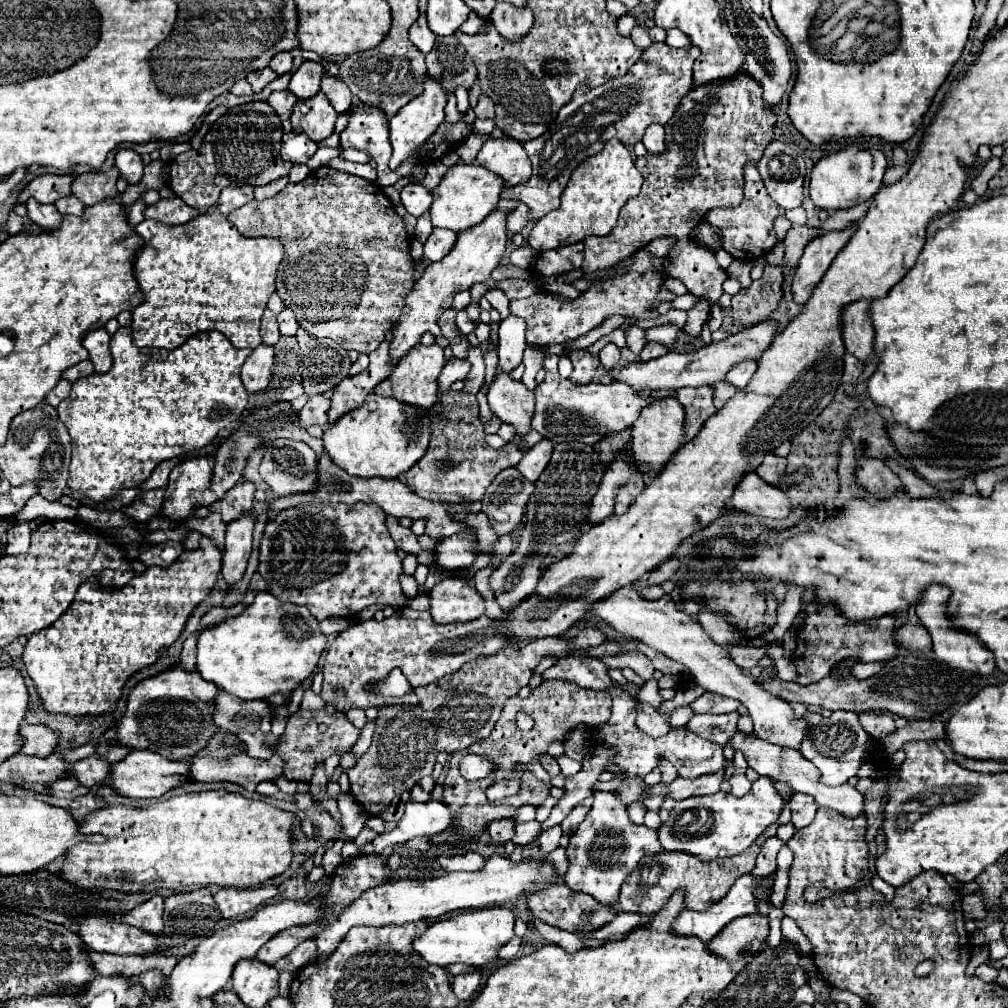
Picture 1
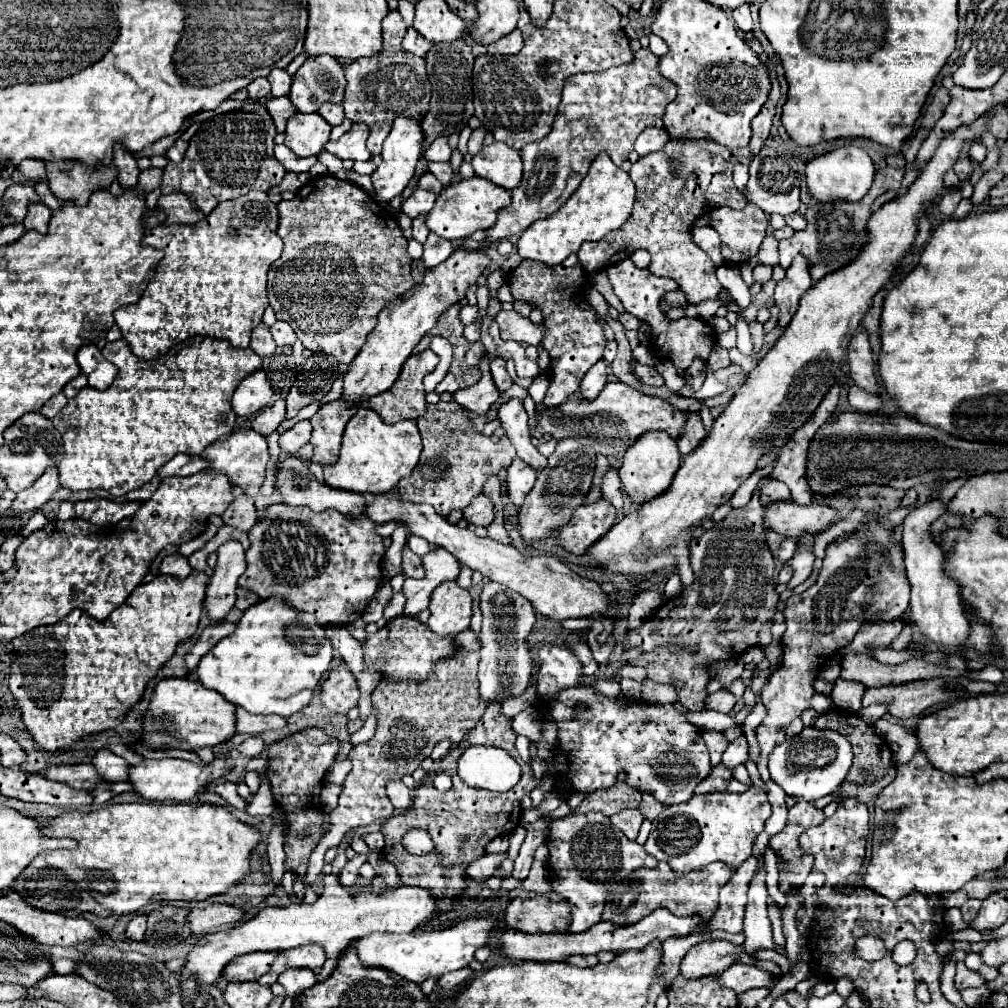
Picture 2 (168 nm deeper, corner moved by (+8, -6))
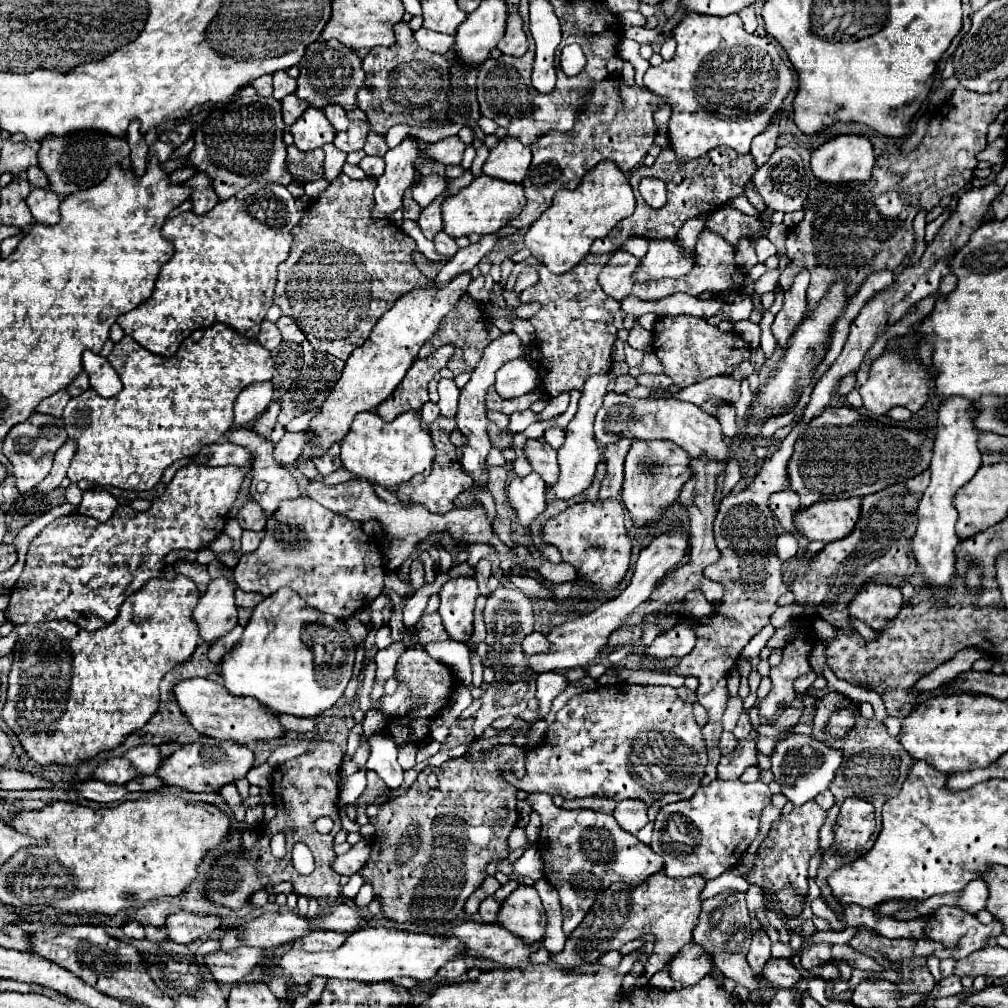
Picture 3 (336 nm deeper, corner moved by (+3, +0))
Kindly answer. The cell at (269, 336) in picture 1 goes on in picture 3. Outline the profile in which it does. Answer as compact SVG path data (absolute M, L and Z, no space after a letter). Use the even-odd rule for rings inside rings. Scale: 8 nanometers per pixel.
M264 320L264 322L262 322L262 328L260 328L260 334L258 334L258 342L260 342L266 350L274 350L274 348L282 342L282 336L280 336L276 324Z

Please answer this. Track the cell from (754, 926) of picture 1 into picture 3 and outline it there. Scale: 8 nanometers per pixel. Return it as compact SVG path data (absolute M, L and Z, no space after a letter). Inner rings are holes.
M686 944L686 948L682 948L672 958L668 974L676 982L692 986L698 984L712 970L714 970L714 960L704 948L698 948L698 944Z

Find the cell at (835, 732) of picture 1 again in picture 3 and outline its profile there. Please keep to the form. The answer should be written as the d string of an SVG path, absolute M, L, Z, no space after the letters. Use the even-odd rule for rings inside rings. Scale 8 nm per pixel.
M790 732L784 740L780 740L770 756L774 780L780 784L782 794L794 804L800 806L808 800L814 800L820 792L828 790L828 786L834 782L836 770L842 764L842 750L830 748L826 742L820 742L808 734L796 734Z

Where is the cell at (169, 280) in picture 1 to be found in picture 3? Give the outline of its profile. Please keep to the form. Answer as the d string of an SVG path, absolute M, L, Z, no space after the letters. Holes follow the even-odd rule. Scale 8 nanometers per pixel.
M254 182L236 196L218 202L204 216L184 212L176 218L170 218L162 226L162 236L176 246L176 252L172 260L166 262L166 266L162 266L152 296L134 310L118 316L118 324L140 346L164 358L170 358L194 330L212 326L216 322L234 328L238 334L246 338L256 338L260 322L264 320L268 308L272 306L276 268L280 262L288 258L288 250L292 244L290 230L302 218L304 208L306 204L294 198L286 190L286 186Z

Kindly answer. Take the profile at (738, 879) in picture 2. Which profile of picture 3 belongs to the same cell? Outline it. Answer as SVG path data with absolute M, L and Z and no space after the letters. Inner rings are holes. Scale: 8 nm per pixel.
M724 890L724 892L720 892L720 894L716 894L716 896L702 902L702 916L698 920L698 928L694 930L692 940L696 944L700 944L702 948L706 948L706 952L710 952L714 956L716 968L726 978L732 978L732 980L740 982L750 992L760 992L760 996L768 1002L776 996L778 988L774 988L772 984L764 984L762 978L750 974L750 964L746 962L750 936L752 936L752 928L750 928L750 916L748 916L744 892Z

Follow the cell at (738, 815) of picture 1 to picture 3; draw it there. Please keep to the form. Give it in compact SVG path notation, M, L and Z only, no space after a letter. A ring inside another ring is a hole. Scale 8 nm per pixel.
M712 780L708 786L698 788L696 796L692 796L690 800L666 804L658 812L650 848L664 858L664 872L672 878L692 876L692 874L702 874L706 880L718 878L722 872L734 868L738 864L738 860L746 854L750 844L758 838L762 810L770 804L772 804L772 794L770 794L768 786L760 780L750 782L750 784L746 784L742 780L734 780L734 782Z

